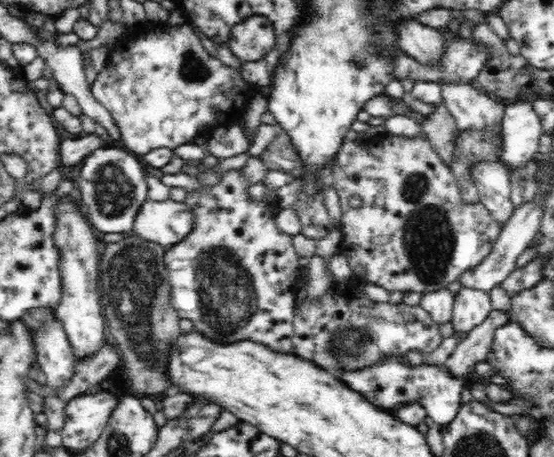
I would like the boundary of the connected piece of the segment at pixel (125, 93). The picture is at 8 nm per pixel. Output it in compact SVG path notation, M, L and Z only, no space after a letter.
M188 22L171 26L169 30L156 29L125 44L115 44L109 51L105 72L97 75L90 88L95 98L110 112L121 134L121 145L133 154L145 155L160 146L174 150L192 140L199 123L207 123L213 128L234 122L243 114L253 91L242 79L239 69L225 66L205 51L199 35Z

